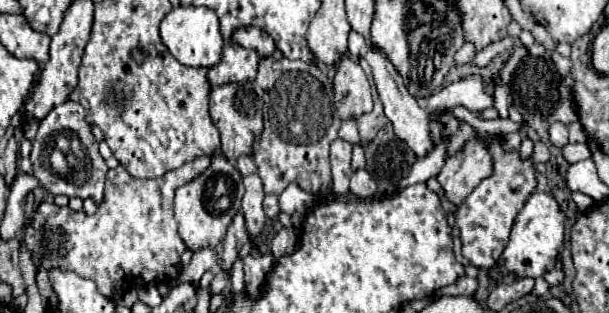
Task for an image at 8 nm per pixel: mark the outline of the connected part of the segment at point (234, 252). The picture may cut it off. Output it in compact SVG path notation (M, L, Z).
M239 214L239 216L235 216L235 220L233 220L231 228L227 230L227 236L225 236L225 240L223 240L223 254L221 254L221 258L219 258L221 270L225 270L225 272L231 270L233 262L235 262L237 256L239 256L241 246L243 246L247 240L249 240L249 236L247 236L245 220L243 220L243 214Z

